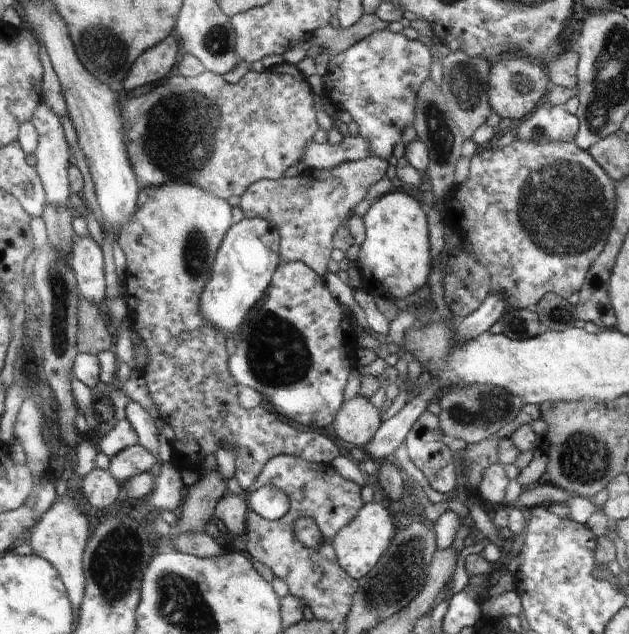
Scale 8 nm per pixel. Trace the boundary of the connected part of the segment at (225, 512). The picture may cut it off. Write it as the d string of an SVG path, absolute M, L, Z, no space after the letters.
M229 494L224 495L213 510L213 515L223 521L225 529L233 537L238 537L246 530L246 515L248 512L245 495Z

